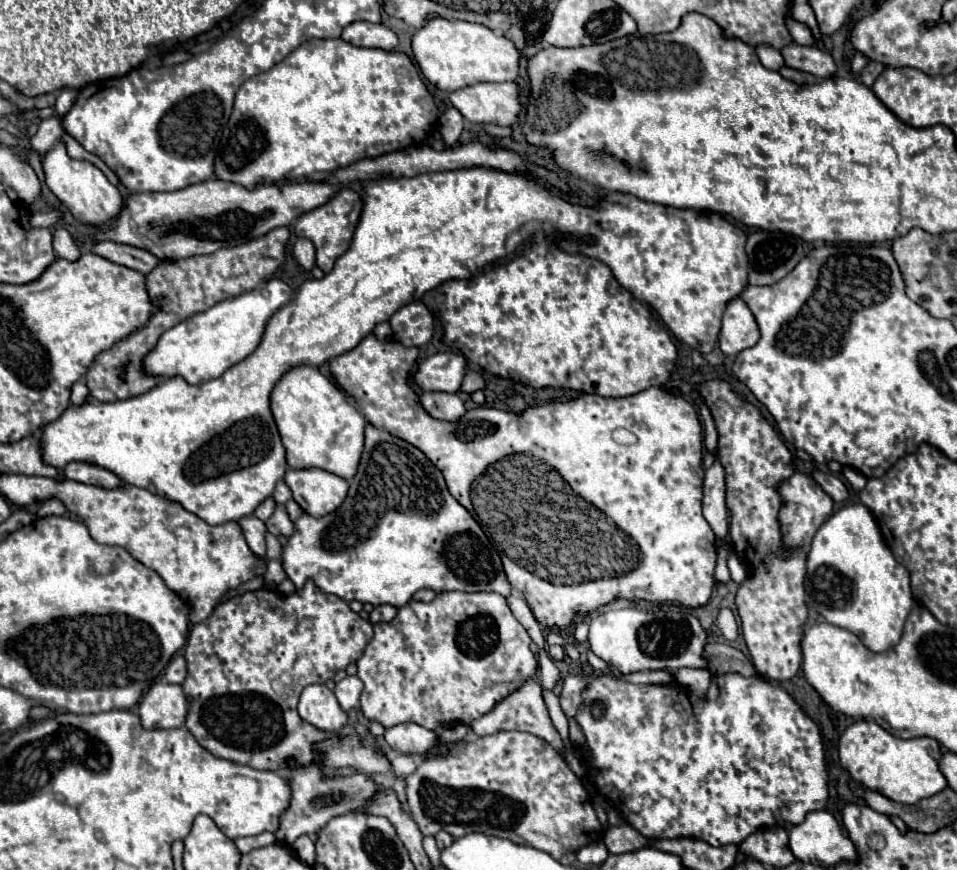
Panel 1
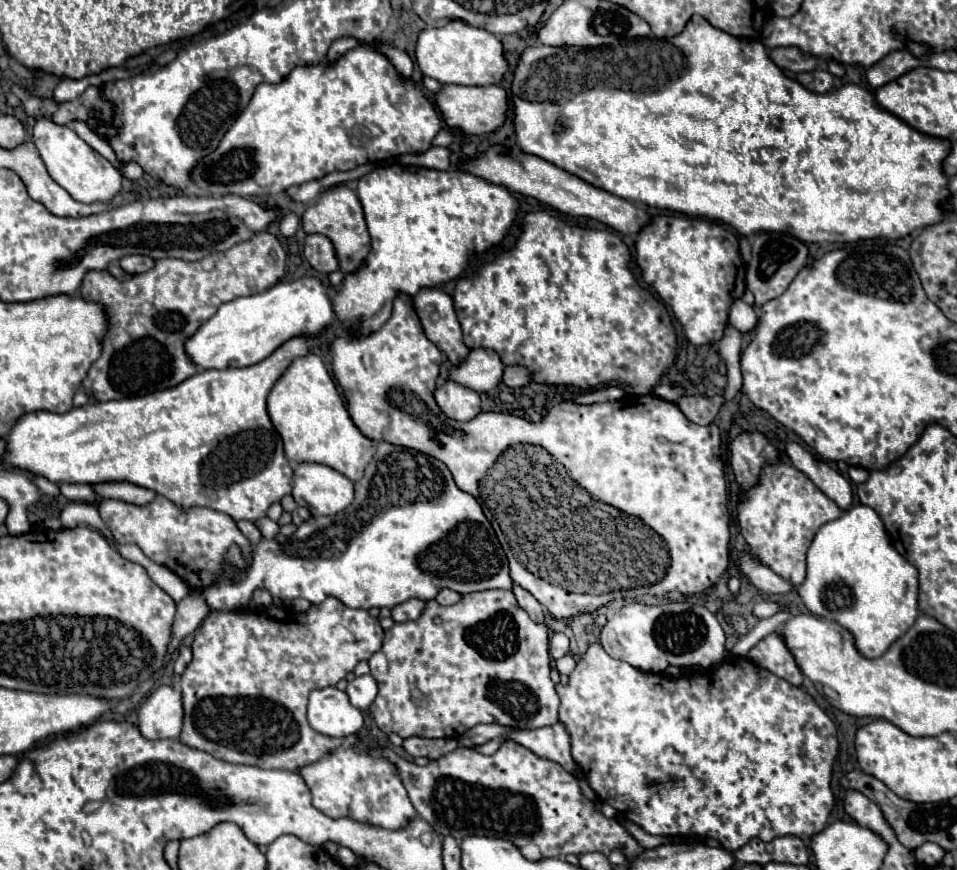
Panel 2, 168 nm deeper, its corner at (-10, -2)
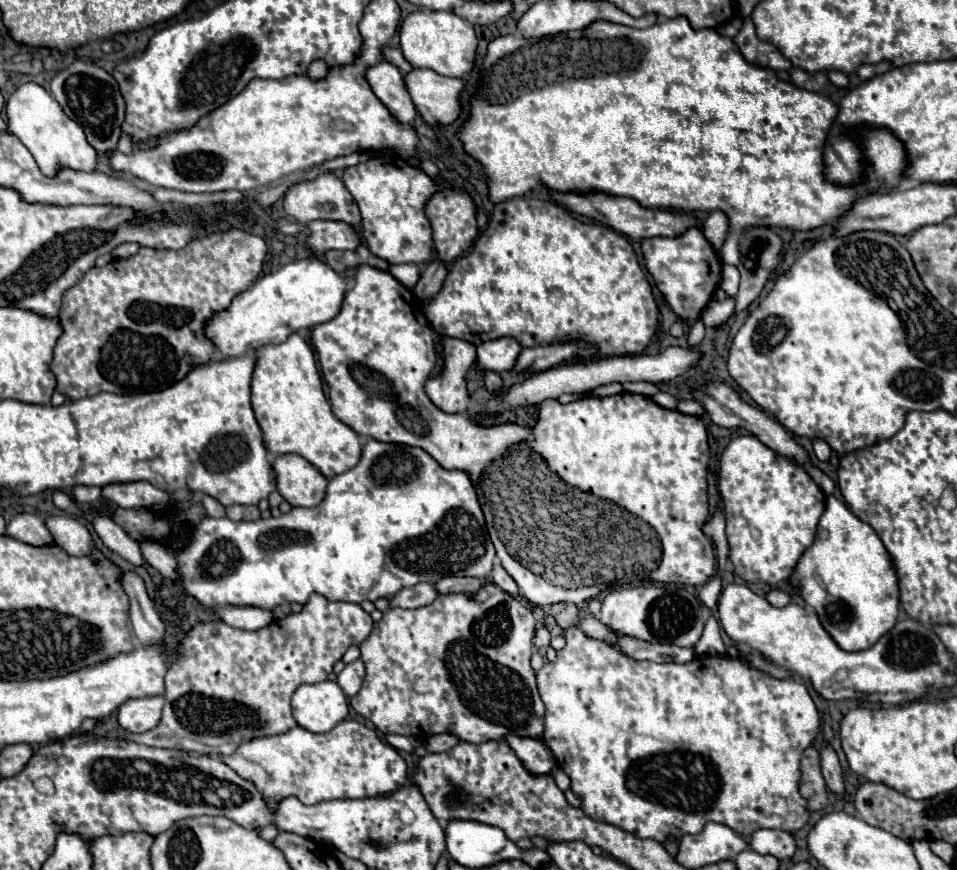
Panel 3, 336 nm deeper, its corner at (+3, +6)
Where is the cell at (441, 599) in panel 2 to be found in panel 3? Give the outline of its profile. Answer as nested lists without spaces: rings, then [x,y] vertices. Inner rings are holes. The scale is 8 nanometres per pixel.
[[[444,577],[436,583],[436,589],[440,593],[472,593],[484,585],[482,579],[472,579],[472,577]]]

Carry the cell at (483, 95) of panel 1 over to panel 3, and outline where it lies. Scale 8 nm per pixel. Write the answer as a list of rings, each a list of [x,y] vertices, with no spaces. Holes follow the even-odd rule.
[[[412,69],[410,73],[404,75],[404,83],[408,87],[408,93],[410,93],[410,99],[412,99],[414,107],[418,109],[418,113],[422,115],[422,119],[428,125],[450,125],[460,115],[458,95],[464,87],[462,79],[444,77],[444,75],[438,75],[432,69]]]

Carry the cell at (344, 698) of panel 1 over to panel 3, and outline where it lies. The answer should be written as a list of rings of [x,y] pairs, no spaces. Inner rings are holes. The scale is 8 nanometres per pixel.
[[[356,659],[356,661],[348,663],[344,667],[344,671],[338,675],[338,685],[342,687],[342,691],[348,697],[352,697],[360,691],[362,679],[364,679],[364,663],[362,663],[362,659]]]

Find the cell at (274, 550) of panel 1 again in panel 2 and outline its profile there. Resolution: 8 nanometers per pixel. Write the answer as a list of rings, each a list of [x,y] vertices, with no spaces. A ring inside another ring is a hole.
[[[263,517],[263,519],[255,521],[255,523],[257,523],[257,527],[261,529],[261,533],[263,533],[265,539],[273,539],[273,537],[279,533],[279,525],[277,525],[275,521],[271,521],[269,517]]]

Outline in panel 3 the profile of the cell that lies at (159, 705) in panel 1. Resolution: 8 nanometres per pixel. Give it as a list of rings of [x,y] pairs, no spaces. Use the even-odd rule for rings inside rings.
[[[144,697],[144,699],[128,699],[118,709],[118,723],[130,733],[144,733],[154,729],[160,723],[164,697]]]

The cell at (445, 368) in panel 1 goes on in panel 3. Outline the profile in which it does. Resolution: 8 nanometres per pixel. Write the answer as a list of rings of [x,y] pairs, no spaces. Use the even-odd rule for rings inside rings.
[[[502,337],[496,341],[488,341],[476,347],[478,353],[478,367],[482,371],[490,369],[496,373],[510,371],[516,365],[516,359],[522,351],[522,345],[512,337]]]

